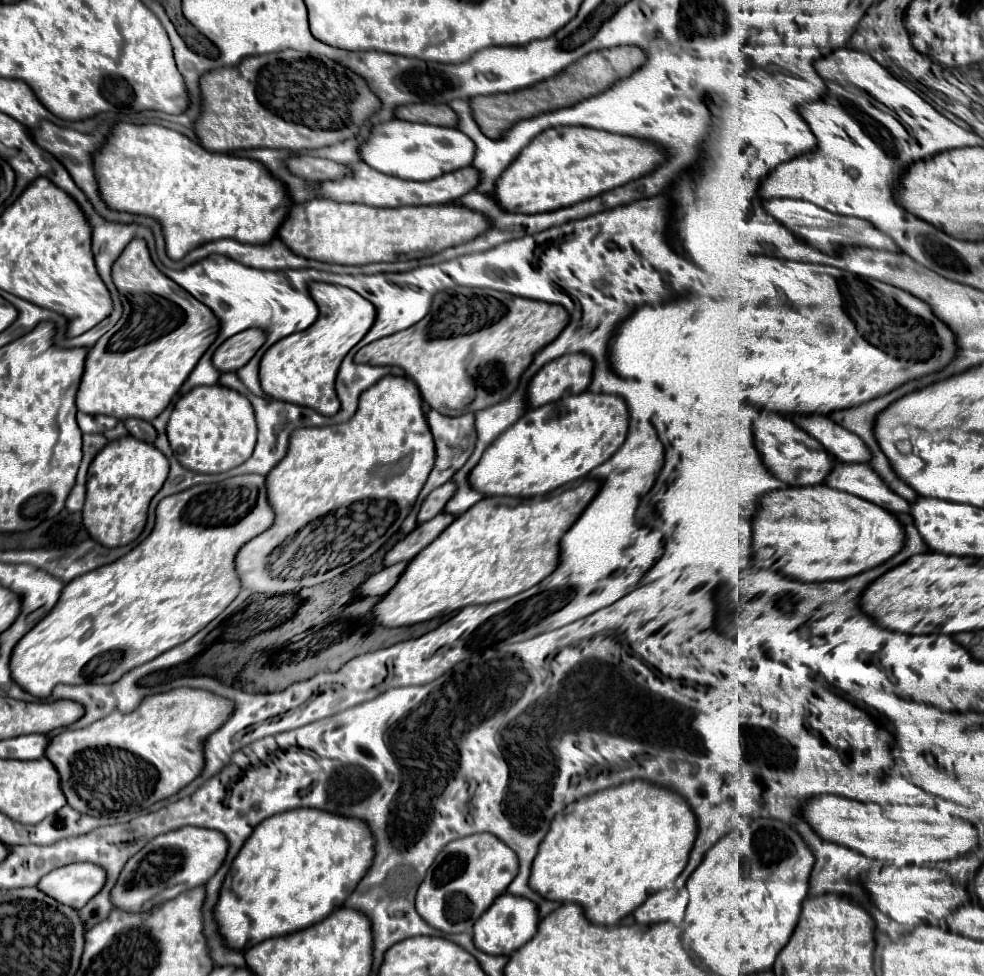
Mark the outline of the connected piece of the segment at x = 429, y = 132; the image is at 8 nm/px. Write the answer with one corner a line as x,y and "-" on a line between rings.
390,119
386,123
374,125
366,143
360,147
360,157
376,171
394,175
410,181
432,181
450,171
470,167
474,161
476,145
456,127
438,127
426,123
410,123
400,119

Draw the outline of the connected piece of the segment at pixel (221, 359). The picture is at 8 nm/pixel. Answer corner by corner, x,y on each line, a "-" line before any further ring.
246,329
242,333
236,333
234,337
226,339
216,349
216,353
212,357
214,367
220,373
224,373
224,371
238,371
264,345
264,339
266,339
266,335
260,329

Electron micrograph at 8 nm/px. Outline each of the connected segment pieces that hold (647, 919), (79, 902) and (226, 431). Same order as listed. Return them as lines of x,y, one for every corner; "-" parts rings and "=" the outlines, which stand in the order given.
662,889
650,895
642,907
634,911
634,917
640,925
654,925
654,923
676,923
680,925
684,919
684,909
688,903
686,889
=
72,863
58,867
38,881
38,889
72,909
84,907
100,889
106,873
92,863
=
222,385
194,387
174,405
168,441
178,463
194,473
224,473
244,463
256,445
256,419
250,401

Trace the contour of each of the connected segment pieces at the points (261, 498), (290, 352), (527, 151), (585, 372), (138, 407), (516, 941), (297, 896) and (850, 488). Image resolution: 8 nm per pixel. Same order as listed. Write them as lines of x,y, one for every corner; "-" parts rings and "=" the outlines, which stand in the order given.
238,475
238,477
230,477
230,479
226,479
222,483
216,483
216,485
190,487
190,489
186,489
182,493
176,493
176,495
170,495
170,497
162,499
158,503
158,507
156,507
154,529
152,529
152,533
140,545
136,545
130,553
126,553
118,561
102,565
100,569
88,571
86,575
80,575
78,579
72,579
70,583
64,585
64,589
60,593
60,599
54,605
54,609
42,621
38,621
36,627
30,629
16,643
16,647
12,649
12,655
10,655
10,673
12,673
12,679
24,691
28,691
30,695
34,695
38,699
46,699
46,697
50,697
54,685
58,685
58,683
68,683
68,685
80,685
80,683
88,683
88,681
90,683
114,683
120,675
128,673
130,669
138,667
142,663
148,663
150,659
158,657
160,653
164,653
164,651
168,651
168,649
184,643
194,633
198,633
202,627
206,627
214,617
218,617
236,599
236,595
240,593
240,581
238,581
238,575
236,575
236,569
234,569
234,557
236,557
238,549
246,541
250,541
252,537
260,535
262,531
266,531
272,525
272,521
274,521
274,511
270,509
268,501
266,501
264,477
262,475
=
310,283
308,289
320,309
320,315
314,325
280,339
264,353
260,361
260,385
272,399
310,407
322,415
336,415
340,409
340,401
334,391
338,367
346,353
362,341
374,325
376,309
368,299
340,285
=
554,127
522,149
518,159
500,175
492,197
510,213
548,213
626,185
662,161
664,153
642,139
590,131
590,127
=
582,353
564,355
542,367
526,391
528,409
542,407
566,395
578,395
588,389
592,379
592,359
=
134,239
126,245
122,255
112,265
112,279
118,291
126,297
124,313
120,321
106,335
102,335
94,347
88,349
82,383
76,395
76,407
82,413
112,415
116,419
136,417
152,421
168,407
168,403
186,381
190,371
196,367
204,351
214,343
220,323
206,305
202,305
188,291
184,291
180,285
176,285
172,279
158,271
158,267
150,259
144,239
=
504,893
496,897
496,901
484,911
484,915
474,923
474,945
476,949
490,955
510,955
528,943
538,929
538,911
536,905
528,899
514,897
=
318,809
286,811
264,819
242,845
242,851
236,855
222,883
214,907
220,937
230,949
242,951
244,947
252,947
270,937
290,935
326,919
356,889
358,879
362,879
366,867
370,867
370,855
374,855
374,847
370,847
370,831
356,819
342,819
=
838,463
826,477
826,485
862,497
892,513
910,511
910,503
900,495
894,495
894,491
886,487
886,483
868,463

